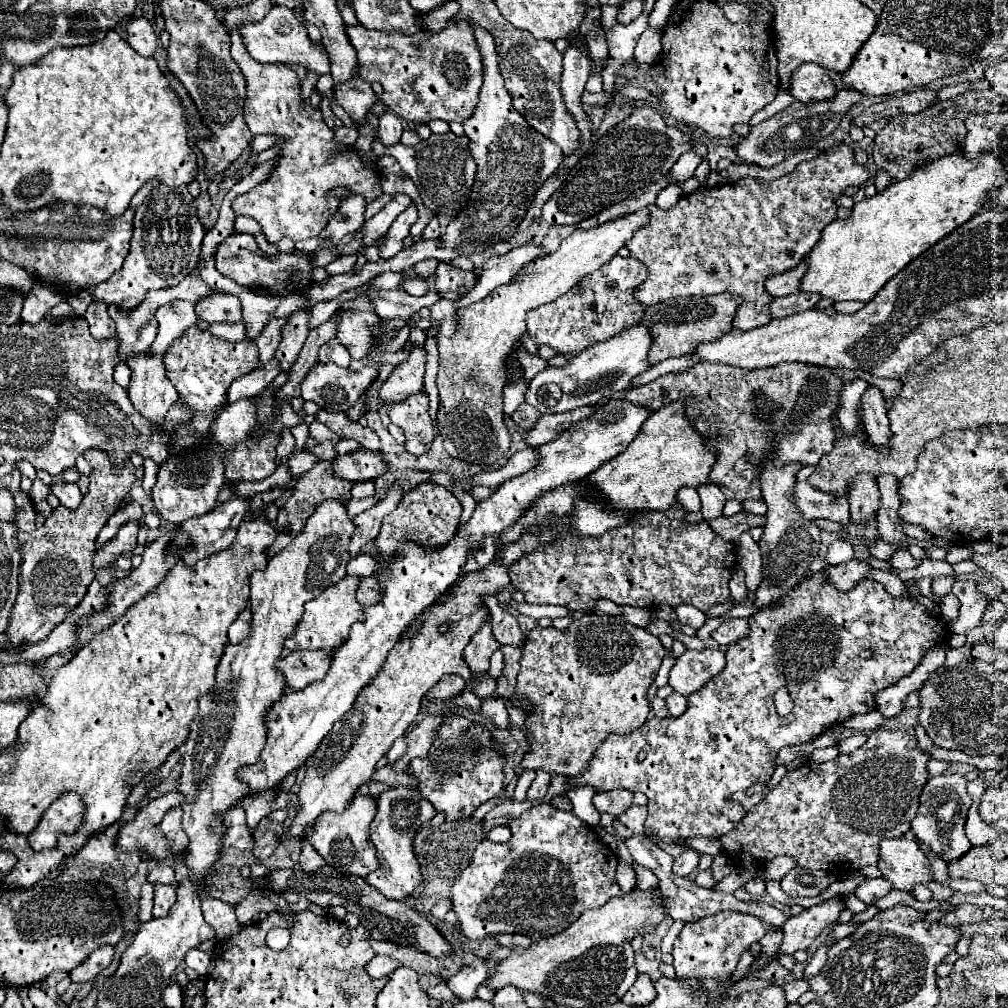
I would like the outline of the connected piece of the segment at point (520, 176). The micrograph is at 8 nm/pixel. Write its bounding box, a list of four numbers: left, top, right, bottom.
[306,27,564,305]

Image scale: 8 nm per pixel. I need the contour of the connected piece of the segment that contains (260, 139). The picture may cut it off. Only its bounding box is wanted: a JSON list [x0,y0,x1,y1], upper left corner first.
[252,133,276,153]

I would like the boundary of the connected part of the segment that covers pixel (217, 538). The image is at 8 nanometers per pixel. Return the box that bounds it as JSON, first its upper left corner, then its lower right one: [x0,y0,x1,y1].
[180,497,250,565]

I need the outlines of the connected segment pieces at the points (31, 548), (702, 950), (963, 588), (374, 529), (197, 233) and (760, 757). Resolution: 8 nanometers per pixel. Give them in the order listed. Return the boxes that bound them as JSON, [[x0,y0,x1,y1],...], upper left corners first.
[[6,451,136,645],[672,911,778,991],[950,579,992,635],[348,485,404,557],[94,185,206,309],[568,571,950,845]]

